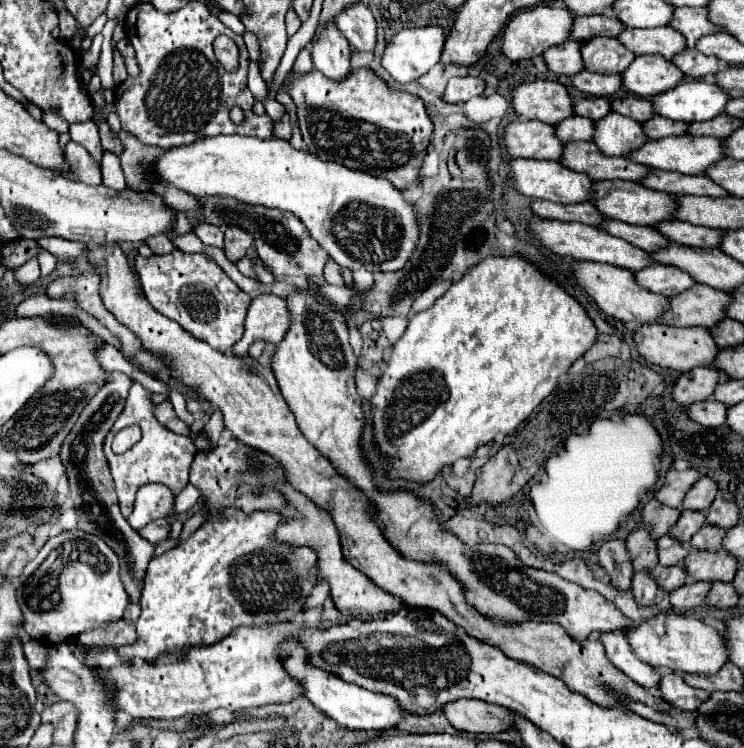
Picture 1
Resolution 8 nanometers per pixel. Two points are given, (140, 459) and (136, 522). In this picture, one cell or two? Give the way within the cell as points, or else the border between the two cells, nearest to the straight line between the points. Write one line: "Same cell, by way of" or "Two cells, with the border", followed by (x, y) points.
Two cells, with the border (127, 518), (132, 515), (136, 496), (141, 487), (151, 483), (162, 483), (168, 487), (168, 490), (170, 490), (174, 497)

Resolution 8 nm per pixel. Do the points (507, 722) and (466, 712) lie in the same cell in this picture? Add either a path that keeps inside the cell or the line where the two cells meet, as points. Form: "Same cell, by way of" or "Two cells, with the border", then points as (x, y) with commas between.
Same cell, by way of (477, 718)

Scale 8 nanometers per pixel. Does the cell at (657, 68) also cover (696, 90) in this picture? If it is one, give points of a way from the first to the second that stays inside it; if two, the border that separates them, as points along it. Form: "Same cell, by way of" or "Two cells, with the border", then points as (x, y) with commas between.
Two cells, with the border (649, 99), (651, 97), (654, 97), (655, 95), (659, 95), (660, 92), (668, 91), (669, 89), (676, 87), (682, 81)

